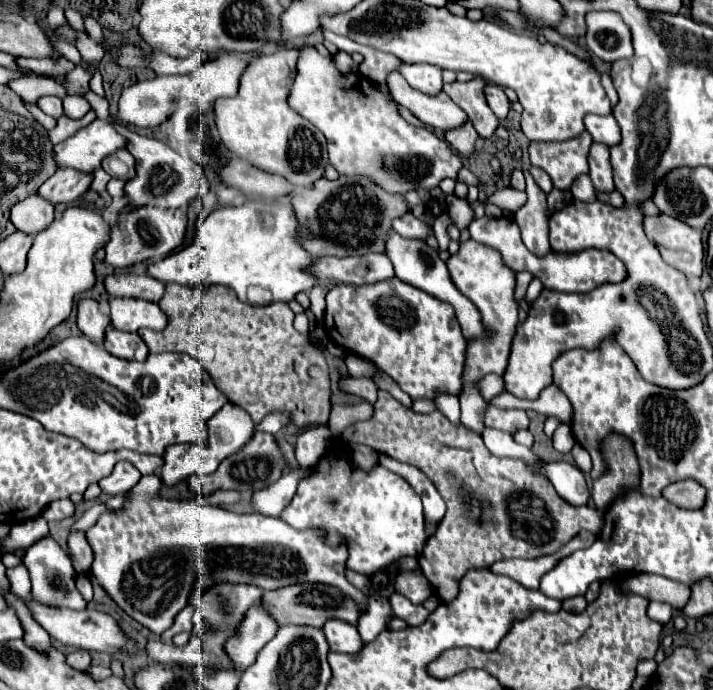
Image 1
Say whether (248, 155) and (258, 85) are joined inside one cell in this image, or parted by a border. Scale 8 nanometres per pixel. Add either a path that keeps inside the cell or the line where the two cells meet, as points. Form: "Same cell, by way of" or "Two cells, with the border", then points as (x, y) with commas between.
Same cell, by way of (254, 121)

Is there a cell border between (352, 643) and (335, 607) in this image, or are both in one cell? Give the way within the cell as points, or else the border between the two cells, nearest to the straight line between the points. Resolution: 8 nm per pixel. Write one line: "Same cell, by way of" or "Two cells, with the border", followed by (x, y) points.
Two cells, with the border (323, 628), (323, 625), (326, 625), (326, 622), (330, 621), (331, 619), (346, 621), (348, 624), (357, 626)

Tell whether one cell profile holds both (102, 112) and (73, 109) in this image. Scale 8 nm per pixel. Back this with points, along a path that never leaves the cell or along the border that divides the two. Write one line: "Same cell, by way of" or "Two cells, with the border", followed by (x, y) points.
Two cells, with the border (82, 94), (82, 96), (89, 102), (91, 110)

